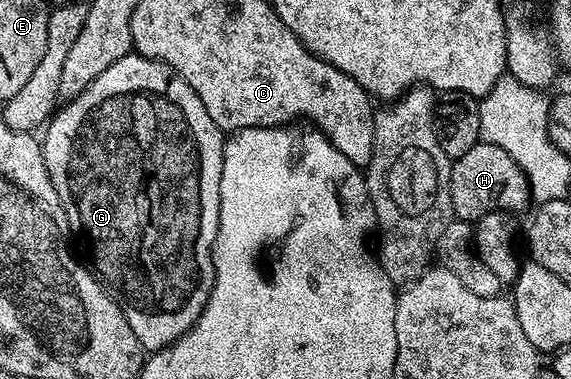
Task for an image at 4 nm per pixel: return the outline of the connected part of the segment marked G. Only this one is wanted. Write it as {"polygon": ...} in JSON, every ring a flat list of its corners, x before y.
{"polygon":[[130,53,115,61,111,69,103,69,103,73,99,73,99,77,95,77,95,81,91,81,91,85,87,85,83,93,79,93,79,97,68,100,48,120,44,131,45,139,43,135,41,151,45,155,51,185,55,185,55,193,59,193,63,209,69,212,70,232,89,254,87,263,97,276,97,282,121,306,123,317,127,317,127,325,131,325,131,333,135,333,142,349,152,353,170,347,177,338,186,335,193,328,193,323,203,313,213,288,213,242,219,225,219,177,223,169,225,148,223,133,217,128,215,121,211,121,207,109,203,109,203,101,199,101,195,89,191,89,191,85,187,85,183,77,176,75,167,64,136,53]]}

